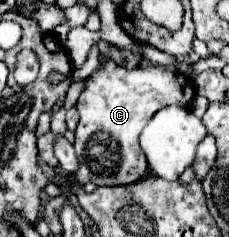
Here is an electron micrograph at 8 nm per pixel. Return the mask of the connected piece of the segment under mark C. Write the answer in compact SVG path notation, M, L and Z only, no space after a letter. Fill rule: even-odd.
M107 62L103 68L95 70L87 82L85 90L81 92L77 100L77 110L79 110L79 124L75 130L75 152L79 156L79 172L77 176L77 186L83 186L87 182L95 182L97 186L127 186L135 184L137 180L145 178L149 172L149 162L139 146L139 134L143 126L153 118L153 114L159 108L165 106L189 106L193 100L193 82L187 80L183 74L173 72L173 68L163 68L163 66L137 66L135 70L127 70L121 66L115 66L113 62Z

